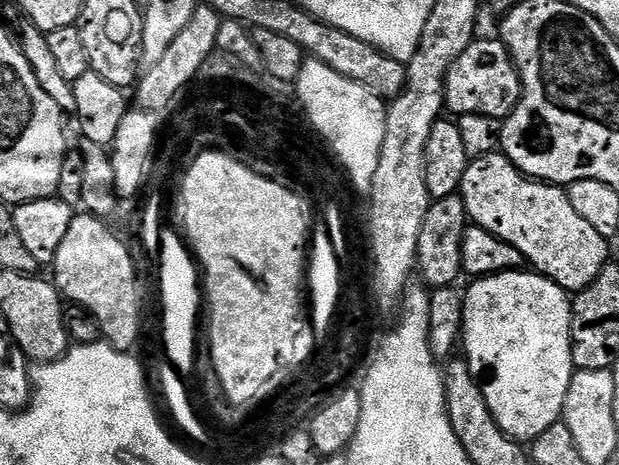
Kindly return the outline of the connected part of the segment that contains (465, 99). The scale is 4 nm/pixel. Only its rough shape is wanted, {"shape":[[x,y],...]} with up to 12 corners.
{"shape":[[496,37],[473,39],[444,79],[456,117],[503,121],[520,70]]}

